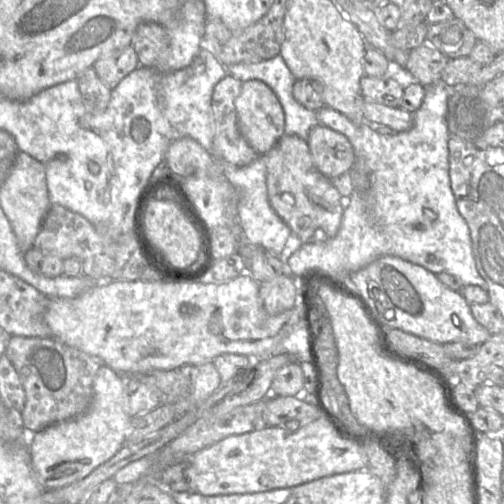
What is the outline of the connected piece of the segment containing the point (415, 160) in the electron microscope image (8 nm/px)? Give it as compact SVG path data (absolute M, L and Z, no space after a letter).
M438 81L433 85L426 87L426 93L423 102L420 108L413 113L413 122L414 122L413 127L410 130L394 133L392 135L382 135L378 133L375 130L375 126L366 121L363 122L362 124L355 124L340 112L327 106L323 106L316 111L316 116L319 121L319 124L329 127L334 131L340 132L341 134L347 137L347 139L350 141L353 147L355 154L355 161L356 159L365 161L365 165L367 166L370 172L371 187L366 193L358 193L356 191L353 191L351 196L348 199L346 199L347 207L342 215L342 221L339 231L334 237L328 238L324 241L303 243L294 253L292 253L285 260L288 267L288 273L290 275L292 275L293 277L301 277L301 275L303 275L303 276L311 277L313 279L322 277L342 286L353 287L352 283L349 281L350 275L352 273L366 267L367 265L369 265L379 257L390 255L390 256L400 257L411 263L420 265L434 274L438 274L440 272L447 272L449 274L455 275L461 279L461 281L463 282L463 286L477 285L488 292L488 285L486 281L481 277L481 275L479 274L476 268L475 259L472 253L472 241L470 237L468 224L458 211L455 197L451 188L451 182L449 176L449 149L448 149L448 141L450 135L448 132L448 127L446 122L447 103L451 92L452 89L450 87L447 87L445 84L441 83L441 81Z

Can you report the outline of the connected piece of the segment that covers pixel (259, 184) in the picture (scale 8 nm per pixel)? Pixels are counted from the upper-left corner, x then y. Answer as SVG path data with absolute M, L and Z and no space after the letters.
M259 155L246 166L236 166L221 161L222 173L231 183L238 195L238 219L244 233L244 238L256 246L261 246L270 253L280 256L288 236L292 233L289 226L277 215L271 207L266 184L266 159Z

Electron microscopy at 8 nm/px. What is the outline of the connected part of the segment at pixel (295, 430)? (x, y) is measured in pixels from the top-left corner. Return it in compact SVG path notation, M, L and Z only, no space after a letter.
M322 415L305 426L289 421L284 426L267 426L262 430L231 435L188 456L188 481L191 491L206 495L244 494L288 488L334 474L367 469L367 456L362 446L338 436Z

